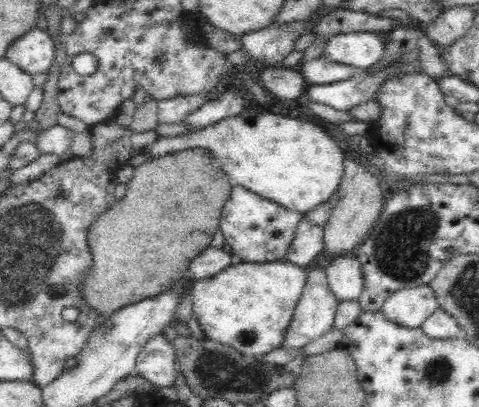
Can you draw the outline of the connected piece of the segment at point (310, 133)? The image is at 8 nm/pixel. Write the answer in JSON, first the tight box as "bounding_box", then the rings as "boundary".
{"bounding_box":[144,110,344,214],"boundary":[[[261,110],[254,116],[239,114],[224,117],[222,121],[217,121],[199,130],[186,131],[174,137],[159,137],[144,150],[148,152],[150,159],[156,159],[162,155],[190,148],[202,148],[210,151],[210,155],[220,162],[222,172],[228,175],[231,183],[238,184],[270,201],[275,201],[286,209],[295,209],[303,214],[314,209],[316,205],[329,201],[330,195],[339,189],[338,185],[344,169],[342,163],[344,153],[340,151],[338,142],[332,140],[322,128],[312,122],[302,122],[295,117],[276,115],[275,111]]]}

